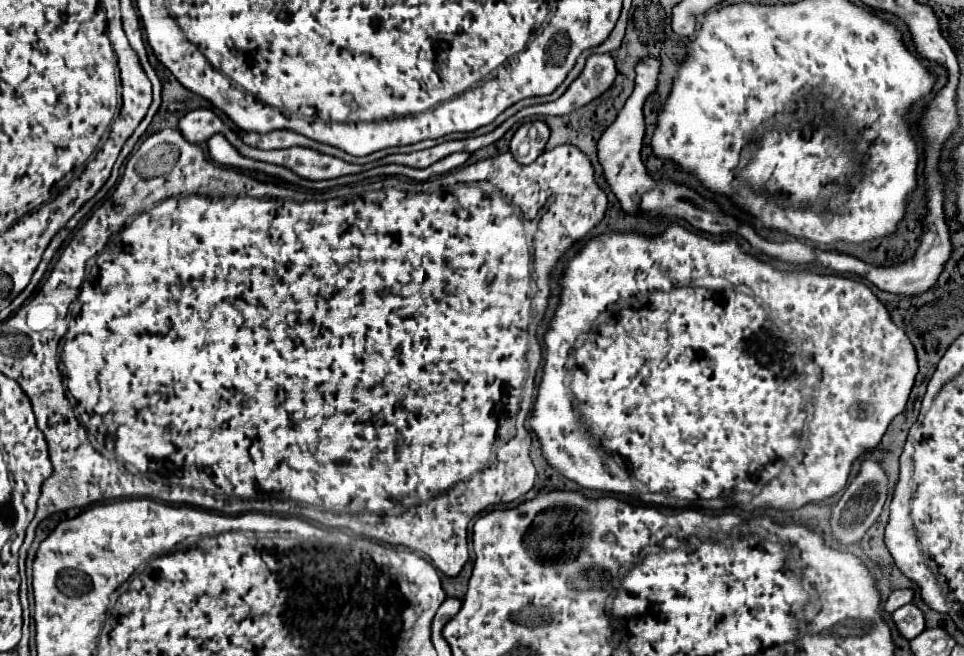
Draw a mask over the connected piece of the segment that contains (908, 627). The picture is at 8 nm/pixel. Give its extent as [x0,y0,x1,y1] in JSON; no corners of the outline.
[892,603,926,639]

